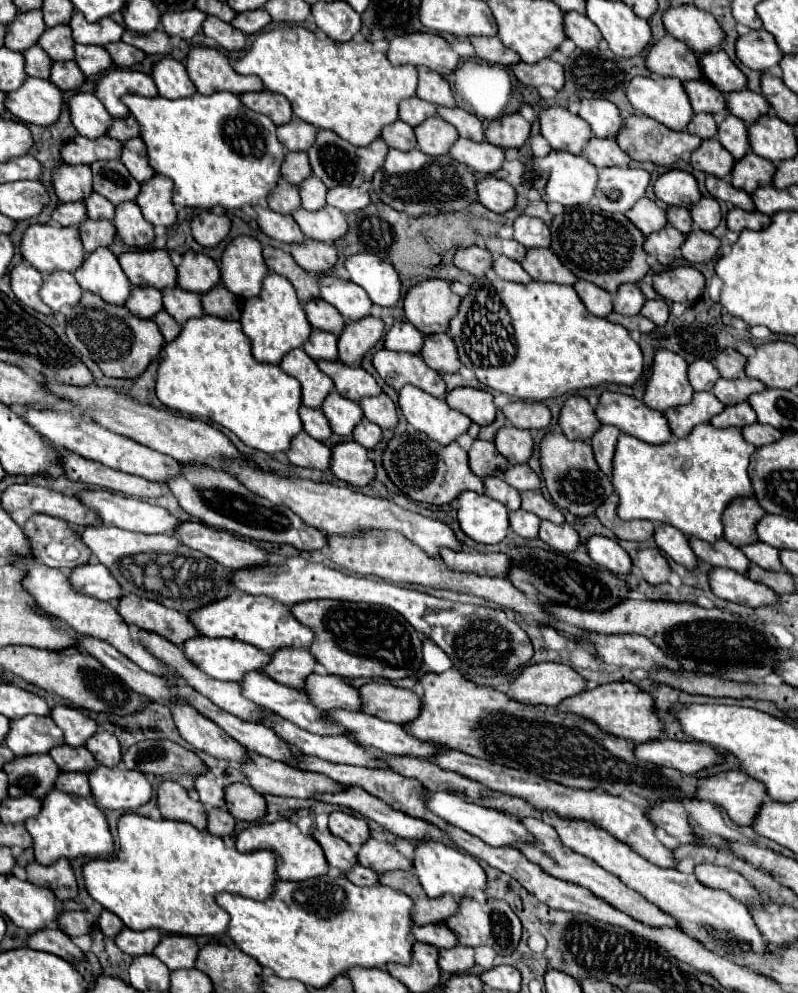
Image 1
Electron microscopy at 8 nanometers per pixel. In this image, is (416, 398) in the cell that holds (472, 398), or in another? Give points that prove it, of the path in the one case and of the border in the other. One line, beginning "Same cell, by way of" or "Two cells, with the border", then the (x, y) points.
Two cells, with the border (444, 398), (452, 409), (460, 411), (460, 413), (463, 413), (464, 415), (466, 415), (466, 417), (469, 417), (472, 423)

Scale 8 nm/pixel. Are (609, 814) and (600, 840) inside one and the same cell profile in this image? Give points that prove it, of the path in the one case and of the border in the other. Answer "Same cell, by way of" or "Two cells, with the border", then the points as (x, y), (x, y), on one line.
Two cells, with the border (566, 818), (590, 820), (596, 825), (603, 827), (614, 837), (630, 845), (638, 853)

